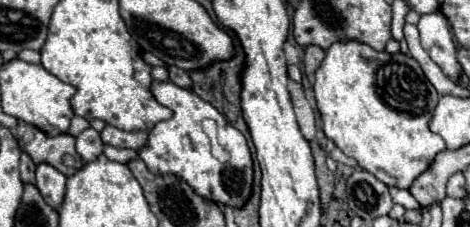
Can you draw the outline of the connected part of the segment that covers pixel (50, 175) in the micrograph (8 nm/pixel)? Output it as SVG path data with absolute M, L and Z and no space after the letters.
M38 164L36 166L36 188L40 190L40 194L52 208L60 208L64 190L66 190L66 176L50 164Z

